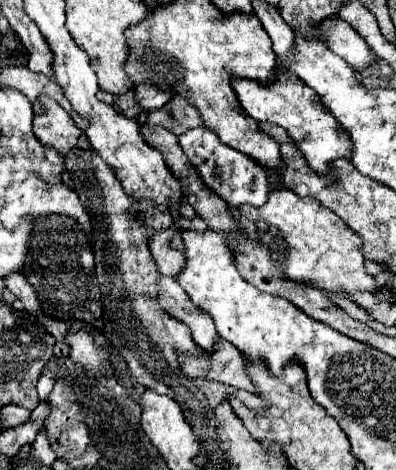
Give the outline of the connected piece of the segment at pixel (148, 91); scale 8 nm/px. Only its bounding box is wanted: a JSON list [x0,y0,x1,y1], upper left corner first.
[134,84,172,112]

